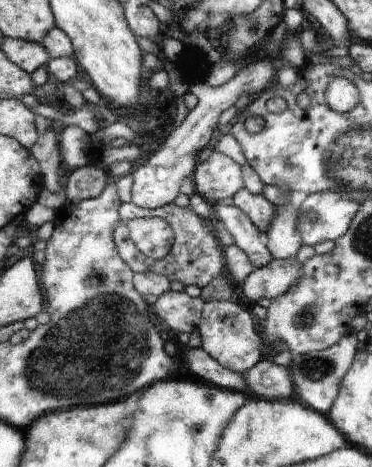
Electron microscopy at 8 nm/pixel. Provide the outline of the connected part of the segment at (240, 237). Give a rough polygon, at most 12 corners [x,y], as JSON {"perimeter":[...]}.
{"perimeter":[[211,206],[255,268],[272,260],[264,235],[240,209]]}

